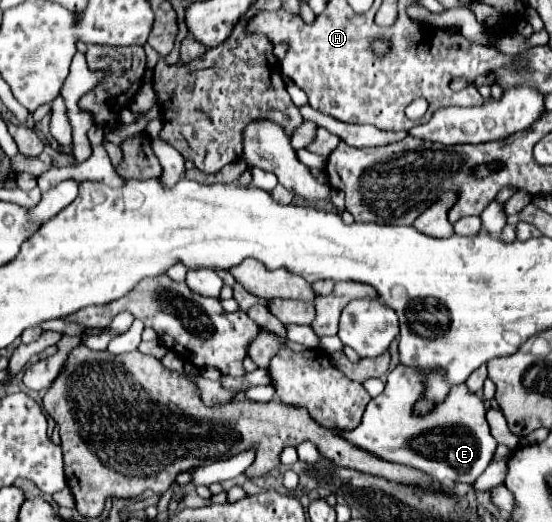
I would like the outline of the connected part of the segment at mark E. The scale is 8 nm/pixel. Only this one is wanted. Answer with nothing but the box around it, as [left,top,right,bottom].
[340,364,496,484]

